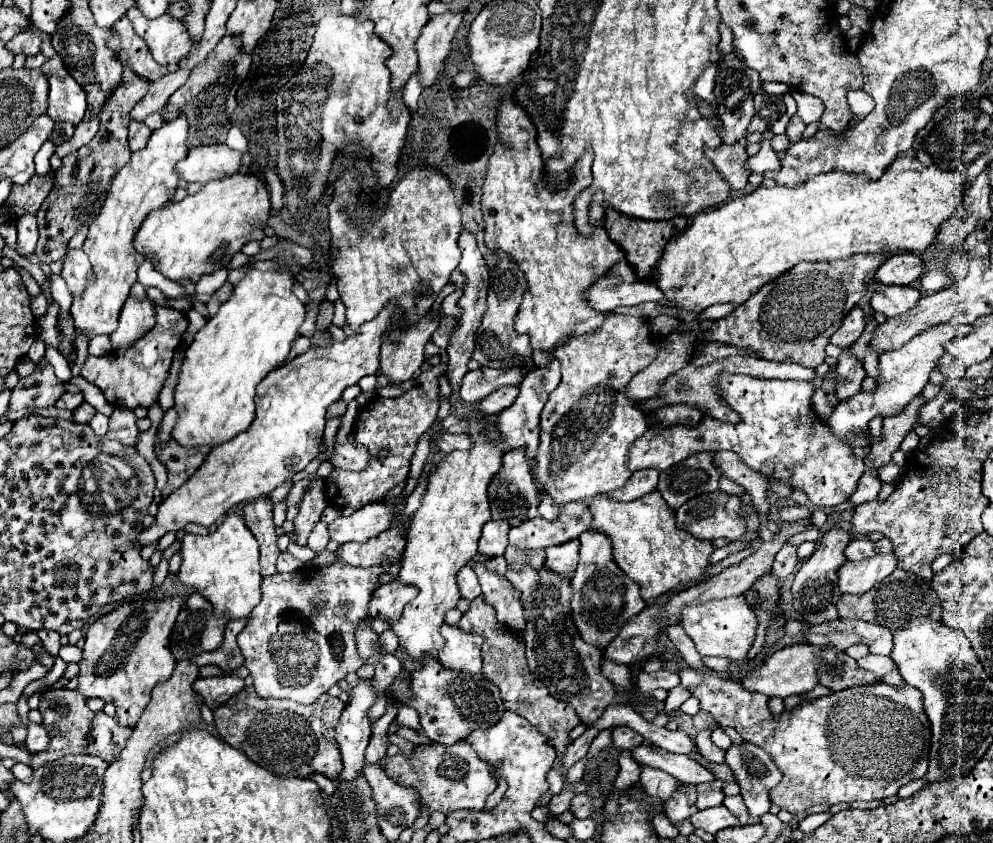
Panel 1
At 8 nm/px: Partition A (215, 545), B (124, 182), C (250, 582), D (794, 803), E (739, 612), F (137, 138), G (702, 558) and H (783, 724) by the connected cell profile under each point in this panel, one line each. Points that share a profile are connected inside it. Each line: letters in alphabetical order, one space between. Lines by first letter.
A C
B
D H
E
F
G

